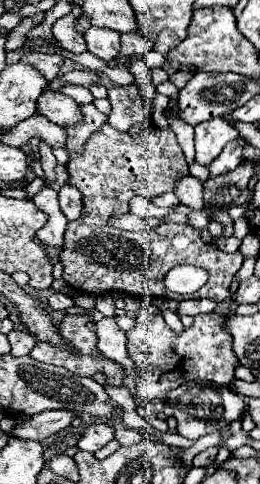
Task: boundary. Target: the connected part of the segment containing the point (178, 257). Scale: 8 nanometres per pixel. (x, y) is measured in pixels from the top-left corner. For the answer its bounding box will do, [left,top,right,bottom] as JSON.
[62,124,242,302]

